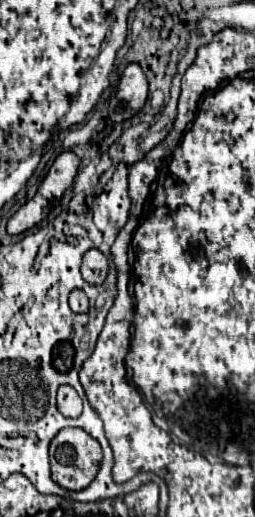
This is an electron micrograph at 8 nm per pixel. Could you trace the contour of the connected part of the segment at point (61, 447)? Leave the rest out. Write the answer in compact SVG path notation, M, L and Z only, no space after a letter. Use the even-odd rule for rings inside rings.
M61 429L51 441L49 457L53 481L69 491L85 489L103 459L101 445L83 429Z

